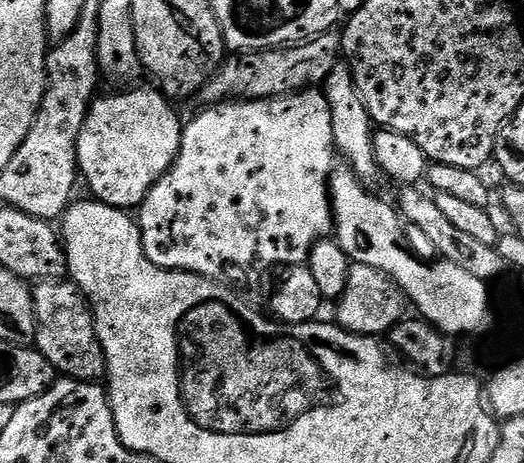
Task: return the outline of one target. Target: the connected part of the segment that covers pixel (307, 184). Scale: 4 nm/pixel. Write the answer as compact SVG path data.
M307 87L284 97L259 97L257 99L227 99L211 104L203 113L185 122L182 130L182 149L177 159L164 176L150 188L150 194L142 201L136 213L138 227L142 231L142 242L146 257L161 269L180 269L184 273L195 273L209 277L211 281L227 287L238 287L242 277L246 281L258 281L262 273L273 265L284 267L301 266L307 260L317 241L325 241L334 229L334 211L330 207L330 174L336 168L336 146L332 127L332 111L325 92L318 87Z

